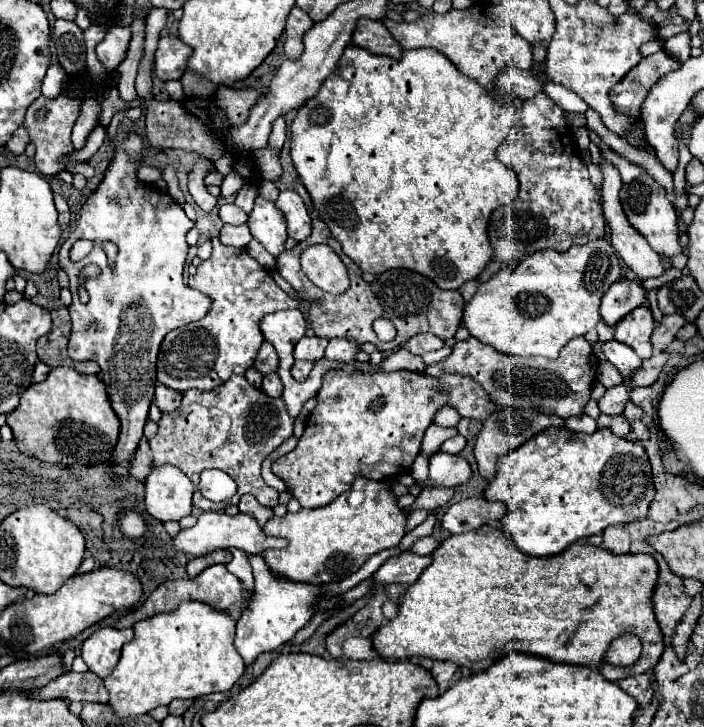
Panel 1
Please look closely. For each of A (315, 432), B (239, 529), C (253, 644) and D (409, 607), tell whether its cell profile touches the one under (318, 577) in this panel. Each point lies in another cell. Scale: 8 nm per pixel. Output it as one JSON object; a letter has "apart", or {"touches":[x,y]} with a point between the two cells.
{"A":{"touches":[347,490]},"B":{"touches":[274,536]},"C":{"touches":[345,576]},"D":"apart"}

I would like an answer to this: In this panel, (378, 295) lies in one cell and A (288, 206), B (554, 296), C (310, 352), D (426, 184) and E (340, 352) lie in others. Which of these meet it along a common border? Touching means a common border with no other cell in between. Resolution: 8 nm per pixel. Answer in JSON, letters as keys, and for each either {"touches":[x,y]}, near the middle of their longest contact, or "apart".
{"A":{"touches":[310,233]},"B":{"touches":[462,313]},"C":{"touches":[322,337]},"D":{"touches":[385,270]},"E":{"touches":[346,338]}}

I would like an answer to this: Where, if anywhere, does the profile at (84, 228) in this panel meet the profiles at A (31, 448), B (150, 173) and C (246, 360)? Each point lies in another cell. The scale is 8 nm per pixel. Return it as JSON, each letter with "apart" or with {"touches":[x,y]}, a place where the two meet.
{"A":{"touches":[114,412]},"B":{"touches":[143,180]},"C":{"touches":[183,326]}}

